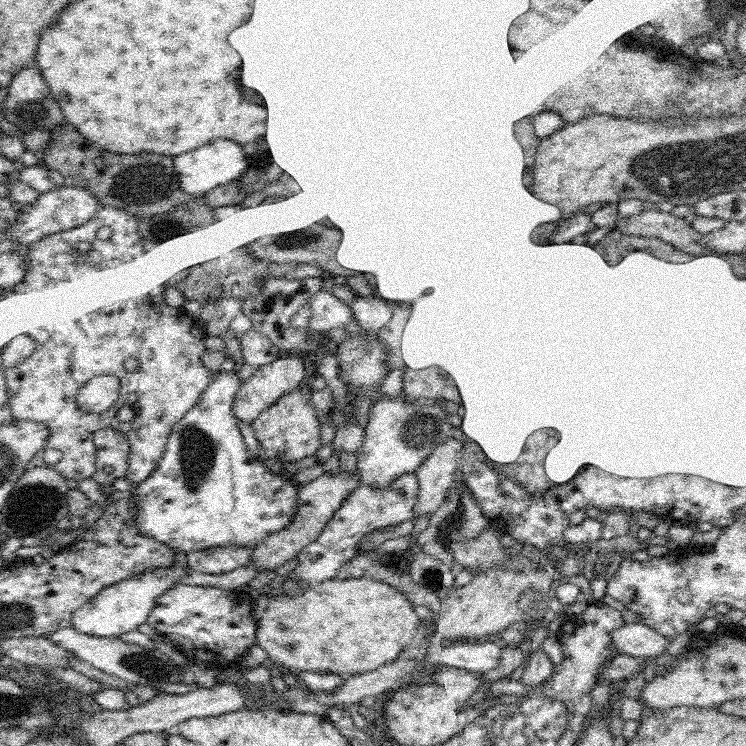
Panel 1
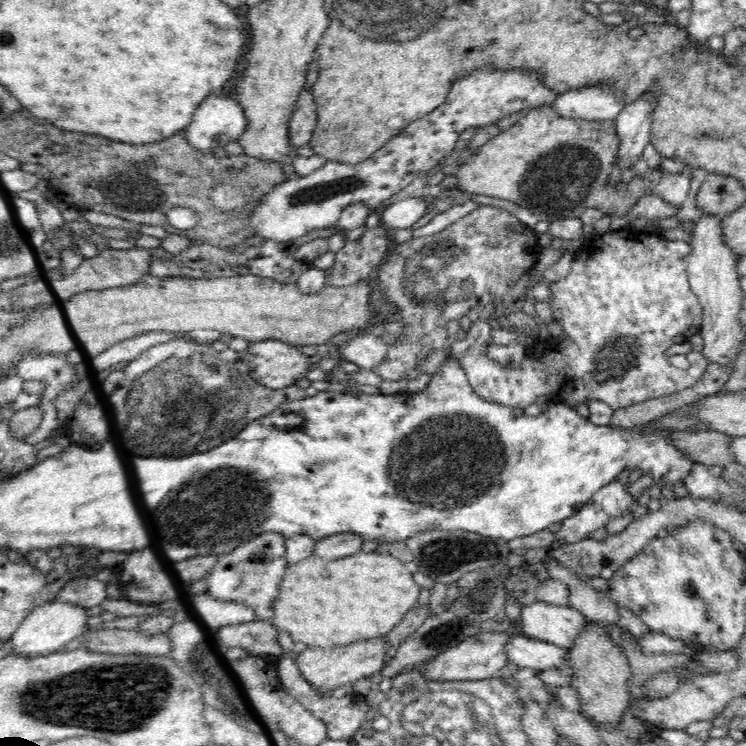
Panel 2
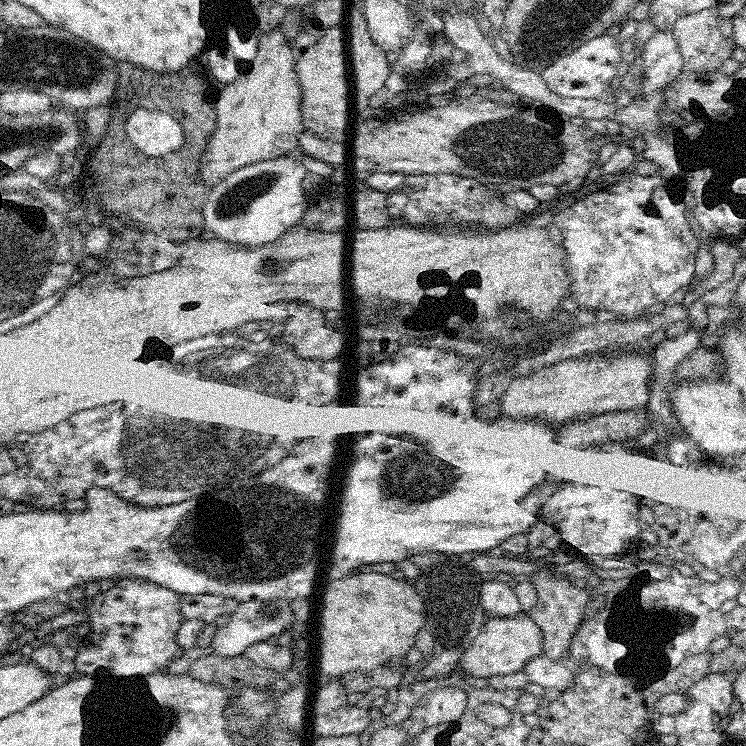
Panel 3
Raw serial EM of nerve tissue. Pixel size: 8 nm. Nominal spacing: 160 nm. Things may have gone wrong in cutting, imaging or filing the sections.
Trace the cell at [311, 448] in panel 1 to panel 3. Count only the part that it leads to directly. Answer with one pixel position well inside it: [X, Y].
[318, 336]

